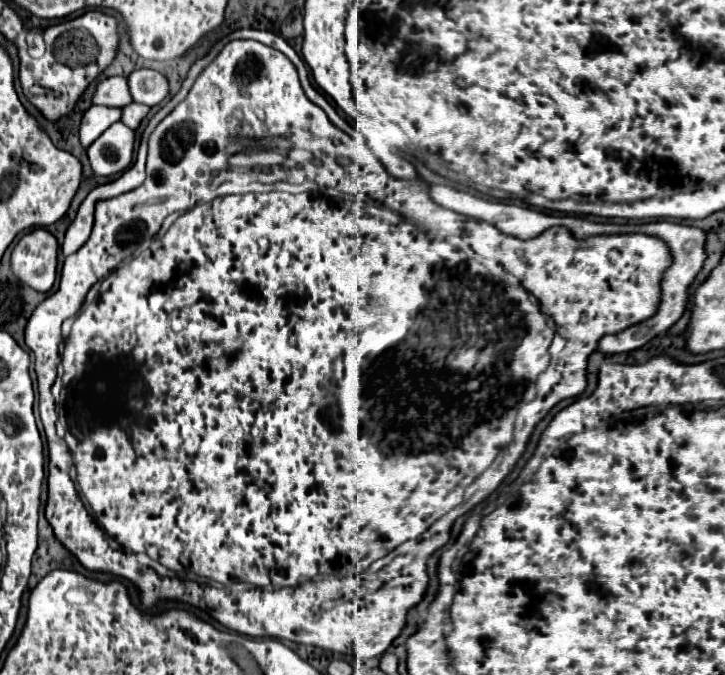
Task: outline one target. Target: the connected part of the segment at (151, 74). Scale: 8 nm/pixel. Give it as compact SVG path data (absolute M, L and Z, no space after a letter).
M139 69L129 75L129 89L131 89L133 101L153 107L153 105L159 105L169 95L169 81L159 71Z

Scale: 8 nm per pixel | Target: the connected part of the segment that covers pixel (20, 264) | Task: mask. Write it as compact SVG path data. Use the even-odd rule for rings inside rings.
M33 229L23 235L11 255L13 273L19 281L37 291L49 291L57 273L57 249L59 243L47 229Z

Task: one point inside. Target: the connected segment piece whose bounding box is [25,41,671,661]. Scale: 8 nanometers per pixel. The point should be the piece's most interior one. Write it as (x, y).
(240, 397)

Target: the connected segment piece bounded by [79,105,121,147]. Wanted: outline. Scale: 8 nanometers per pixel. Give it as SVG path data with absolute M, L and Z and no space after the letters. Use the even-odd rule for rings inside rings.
M93 105L81 121L79 137L83 147L89 147L105 129L109 129L115 121L121 119L121 109L119 107L99 107Z

